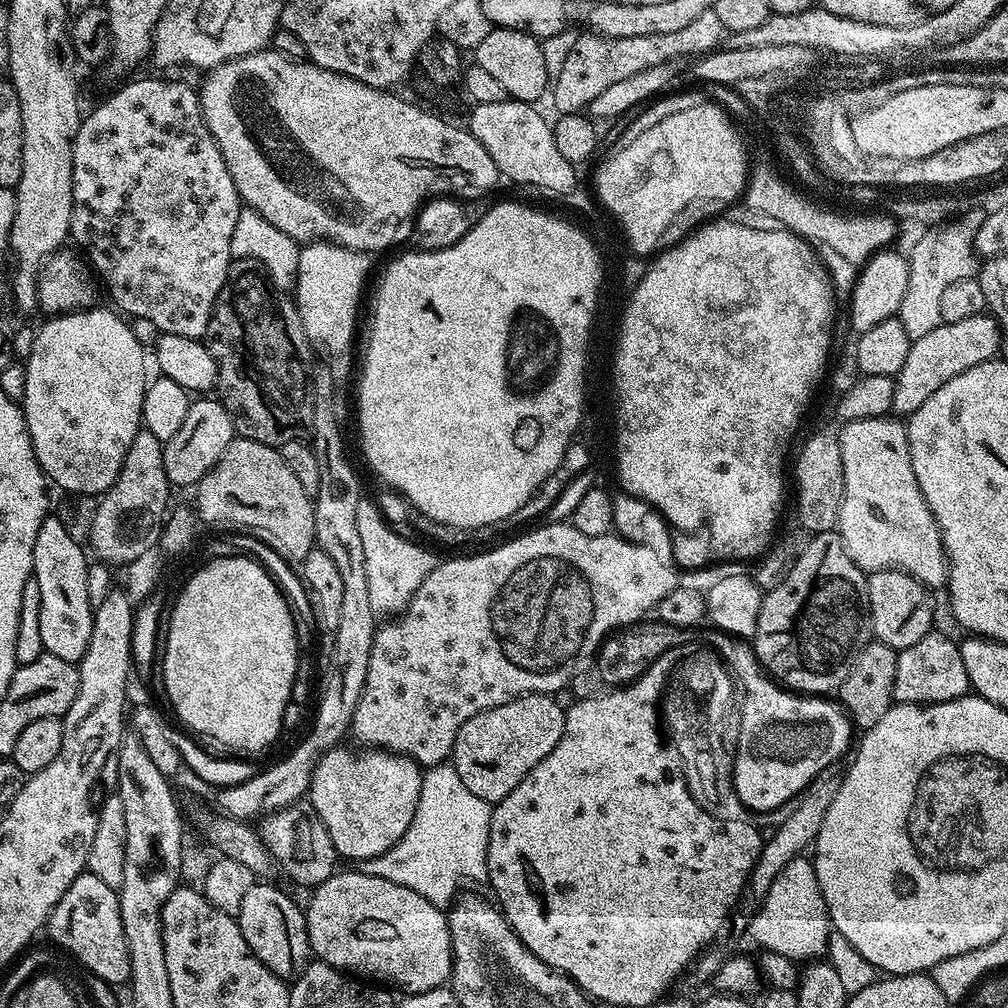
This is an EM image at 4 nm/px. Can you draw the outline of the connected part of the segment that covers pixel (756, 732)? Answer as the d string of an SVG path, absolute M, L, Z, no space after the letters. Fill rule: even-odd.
M736 638L731 643L730 672L738 681L739 691L740 688L744 691L744 701L740 704L740 733L736 736L736 752L734 748L732 760L735 799L741 800L745 808L756 814L768 812L771 808L783 809L820 771L841 759L839 756L847 750L854 728L847 715L835 703L832 705L828 698L816 694L797 694L765 675L756 658L756 649L747 639Z

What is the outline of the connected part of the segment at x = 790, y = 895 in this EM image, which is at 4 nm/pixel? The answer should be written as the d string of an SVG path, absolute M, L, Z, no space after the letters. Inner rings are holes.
M796 855L774 878L770 890L759 901L756 917L748 924L748 932L764 952L777 952L793 962L816 962L827 953L828 933L833 930L826 902L820 893L814 866L807 855Z

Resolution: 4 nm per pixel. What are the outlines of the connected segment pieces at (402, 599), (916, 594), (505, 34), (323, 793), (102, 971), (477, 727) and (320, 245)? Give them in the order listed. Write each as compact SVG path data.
M361 498L358 502L358 534L362 537L362 550L366 553L366 582L370 582L370 602L377 613L403 613L418 586L422 586L424 579L436 569L438 557L432 552L427 552L422 545L399 536L380 517L379 510L368 498Z
M897 568L869 572L867 578L870 632L879 643L897 650L909 648L914 646L914 642L918 642L927 632L933 631L933 593L919 580L915 580L909 572L900 572Z
M504 26L504 28L496 28L493 32L486 33L481 38L480 45L476 48L474 64L475 67L484 70L502 88L505 97L525 102L540 102L536 100L542 99L543 96L545 99L550 88L542 48L541 41L537 37L531 36L528 32L516 32L511 26Z
M337 746L316 763L312 775L310 803L312 809L322 818L334 842L337 857L353 862L369 860L390 850L406 834L410 822L416 813L418 798L422 790L422 768L409 756L387 750L356 750L351 752L345 746Z
M85 870L74 882L70 882L70 890L62 894L58 906L48 916L46 932L52 935L52 940L56 944L61 944L72 956L77 956L92 976L102 978L108 984L119 986L129 983L130 974L130 954L126 946L126 934L122 926L122 914L120 913L120 898L117 889L106 886L102 878L98 878L94 873Z
M525 694L516 697L514 700L507 700L505 704L500 704L496 708L488 708L485 712L480 712L474 718L470 718L458 730L456 741L452 747L450 763L455 768L458 778L466 785L466 790L470 794L478 794L486 803L493 806L499 804L522 778L538 762L542 762L558 746L558 742L564 733L565 709L559 708L555 704L553 697L548 694Z
M308 242L301 247L294 277L296 312L303 335L316 344L325 344L332 352L344 352L356 332L356 307L368 276L369 257L352 248L331 242Z

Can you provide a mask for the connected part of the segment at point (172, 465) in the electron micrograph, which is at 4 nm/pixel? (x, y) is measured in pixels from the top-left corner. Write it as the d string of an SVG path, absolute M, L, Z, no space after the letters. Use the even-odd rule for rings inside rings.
M196 398L189 403L186 419L178 434L164 444L164 469L169 485L191 489L226 454L226 446L236 436L230 414L216 398Z

